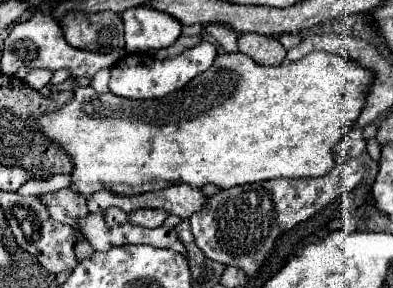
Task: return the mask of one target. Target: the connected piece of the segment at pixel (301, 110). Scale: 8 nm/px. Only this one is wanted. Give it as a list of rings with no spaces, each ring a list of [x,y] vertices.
[[[314,51],[306,57],[302,57],[300,61],[282,63],[278,67],[256,65],[244,53],[222,53],[214,59],[214,65],[210,69],[206,69],[204,73],[194,77],[188,85],[184,85],[182,89],[178,89],[162,99],[130,101],[130,99],[118,97],[114,93],[104,93],[104,95],[96,93],[92,87],[76,87],[72,101],[68,101],[64,107],[56,109],[54,113],[46,113],[38,119],[38,129],[50,143],[58,143],[58,147],[62,151],[66,151],[66,155],[70,157],[72,167],[74,167],[70,173],[70,179],[72,179],[70,187],[76,193],[86,195],[86,197],[94,195],[102,189],[106,189],[110,193],[118,193],[118,195],[140,195],[146,191],[162,189],[166,185],[180,185],[180,183],[194,185],[194,187],[204,187],[204,185],[212,183],[222,189],[228,189],[228,187],[236,187],[236,185],[244,185],[244,183],[260,183],[260,181],[276,179],[276,177],[288,177],[288,179],[322,177],[332,171],[332,167],[334,167],[332,149],[346,135],[348,127],[352,127],[354,121],[358,119],[362,105],[364,105],[364,91],[370,83],[372,83],[372,73],[368,69],[360,67],[358,63],[350,63],[350,61],[342,59],[340,55],[330,55],[326,51]]]

